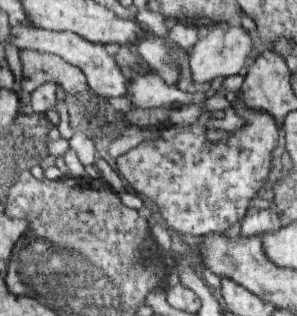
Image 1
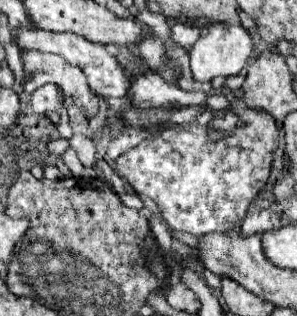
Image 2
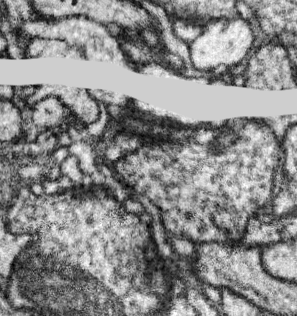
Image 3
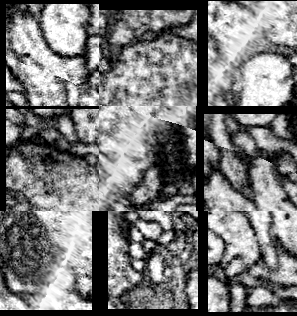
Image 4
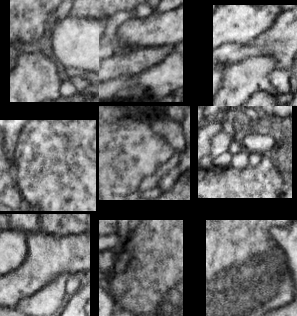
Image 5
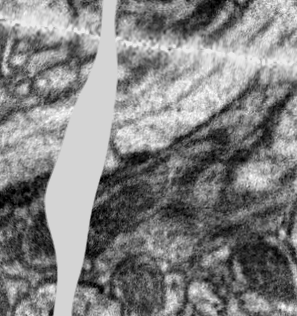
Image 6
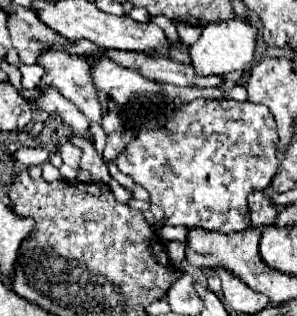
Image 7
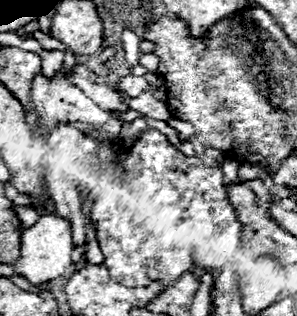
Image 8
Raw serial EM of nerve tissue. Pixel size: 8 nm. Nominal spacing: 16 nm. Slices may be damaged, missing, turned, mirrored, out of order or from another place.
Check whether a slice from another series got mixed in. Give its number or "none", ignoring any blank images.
6

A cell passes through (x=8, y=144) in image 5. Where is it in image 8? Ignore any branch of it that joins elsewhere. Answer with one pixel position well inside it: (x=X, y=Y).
(x=90, y=292)

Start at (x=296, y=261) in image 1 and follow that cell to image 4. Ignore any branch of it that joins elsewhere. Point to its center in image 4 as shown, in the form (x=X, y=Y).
(x=63, y=19)

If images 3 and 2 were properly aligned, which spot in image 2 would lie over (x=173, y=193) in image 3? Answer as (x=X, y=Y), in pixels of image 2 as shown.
(x=173, y=189)

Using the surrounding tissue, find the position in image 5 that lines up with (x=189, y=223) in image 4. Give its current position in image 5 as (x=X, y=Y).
(x=217, y=106)

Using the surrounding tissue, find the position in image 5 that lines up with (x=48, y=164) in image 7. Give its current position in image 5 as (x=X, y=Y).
(x=242, y=151)

